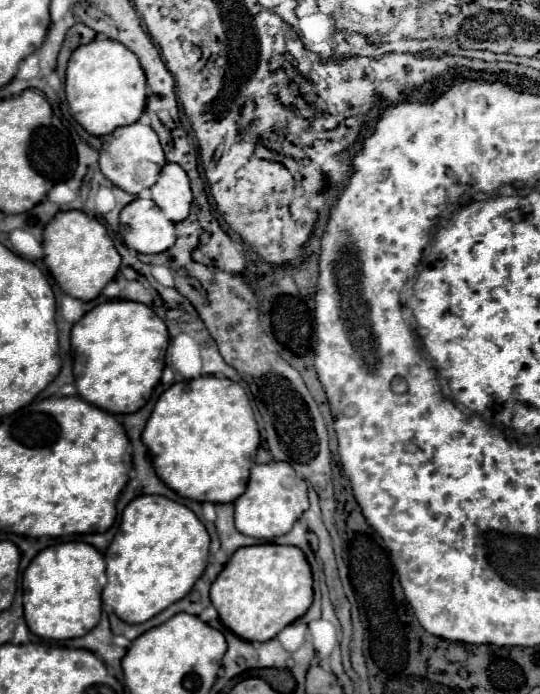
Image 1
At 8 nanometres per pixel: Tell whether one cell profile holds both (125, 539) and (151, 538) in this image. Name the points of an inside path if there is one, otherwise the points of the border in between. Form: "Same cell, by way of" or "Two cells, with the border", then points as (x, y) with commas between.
Same cell, by way of (138, 537)

